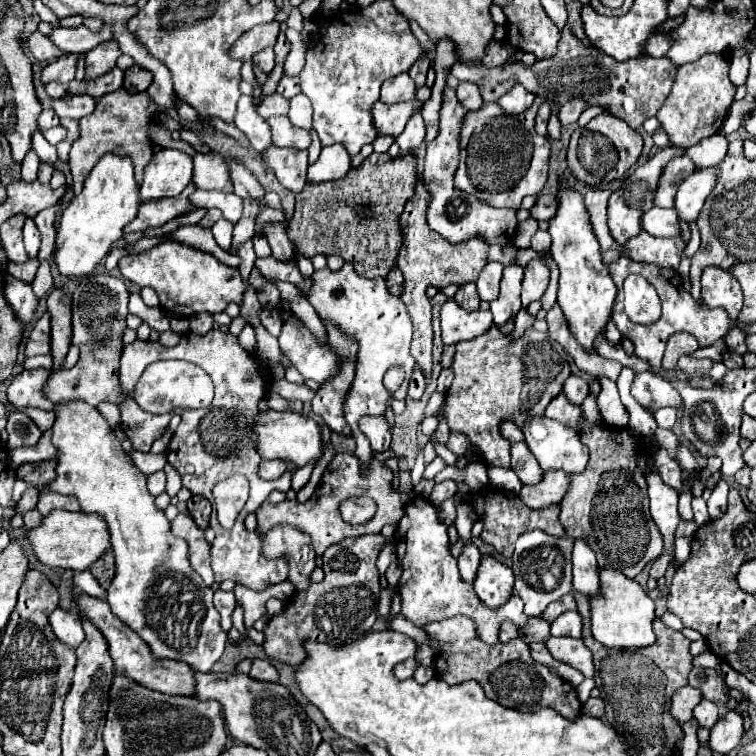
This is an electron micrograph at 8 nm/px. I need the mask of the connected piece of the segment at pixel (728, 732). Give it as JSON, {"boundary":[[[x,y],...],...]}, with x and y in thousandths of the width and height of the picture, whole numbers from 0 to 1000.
{"boundary":[[[971,939],[960,942],[958,950],[950,952],[950,958],[939,966],[939,992],[950,997],[963,997],[971,992],[984,971],[981,963],[981,947],[974,944]]]}

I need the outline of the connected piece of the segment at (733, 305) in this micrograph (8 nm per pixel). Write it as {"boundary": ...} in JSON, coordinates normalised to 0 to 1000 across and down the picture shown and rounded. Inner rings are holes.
{"boundary":[[[937,352],[929,362],[929,399],[939,402],[937,407],[958,407],[968,423],[976,421],[984,392],[979,376],[966,365],[966,360]]]}

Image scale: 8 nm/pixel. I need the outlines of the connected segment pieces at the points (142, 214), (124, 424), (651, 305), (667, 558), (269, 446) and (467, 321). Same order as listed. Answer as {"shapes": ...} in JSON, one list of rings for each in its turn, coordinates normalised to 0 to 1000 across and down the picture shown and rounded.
{"shapes":[[[[251,243],[251,249],[246,249],[246,254],[228,259],[228,262],[212,262],[212,265],[193,265],[185,270],[180,288],[164,302],[164,310],[172,307],[183,307],[183,304],[193,304],[193,302],[209,302],[217,299],[222,291],[249,280],[254,275],[249,257],[254,257],[259,249],[257,243]]],[[[172,524],[156,534],[159,540],[159,566],[167,571],[175,590],[185,598],[196,598],[201,585],[212,579],[228,553],[225,548],[198,548],[188,542]]],[[[835,362],[825,373],[825,405],[828,415],[836,426],[860,429],[873,418],[873,394],[862,376],[857,376],[852,366]]],[[[857,619],[854,630],[857,630],[857,653],[860,653],[862,688],[868,690],[870,701],[878,712],[878,733],[862,746],[860,762],[862,765],[876,765],[878,757],[881,757],[881,749],[892,738],[892,712],[894,712],[892,704],[894,704],[897,690],[899,690],[897,672],[894,672],[897,669],[897,653],[876,638],[868,619]]],[[[357,540],[349,545],[344,542],[336,556],[333,571],[339,574],[341,601],[347,606],[368,606],[376,611],[389,611],[394,619],[399,619],[410,608],[423,608],[426,603],[423,563],[413,553],[402,553],[402,548],[394,548],[386,542],[376,542],[376,545],[365,545]]],[[[595,394],[587,399],[582,410],[582,426],[585,426],[585,450],[590,458],[595,458],[646,439],[651,431],[651,413],[648,410],[616,413]]]]}

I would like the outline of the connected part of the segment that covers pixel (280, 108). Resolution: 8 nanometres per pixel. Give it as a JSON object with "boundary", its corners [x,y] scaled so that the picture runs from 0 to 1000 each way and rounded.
{"boundary":[[[362,122],[362,124],[357,124],[357,127],[349,130],[349,135],[339,143],[339,148],[347,156],[357,156],[360,151],[381,151],[381,143],[384,143],[381,132],[376,127],[370,127],[370,124]]]}

